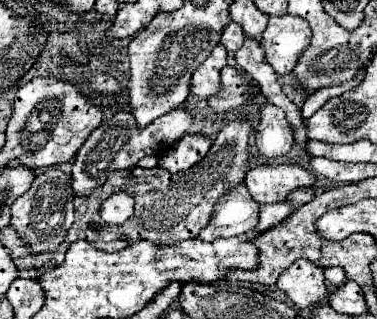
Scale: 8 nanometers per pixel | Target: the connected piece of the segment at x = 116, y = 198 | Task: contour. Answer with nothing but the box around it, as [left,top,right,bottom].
[99,189,133,225]

